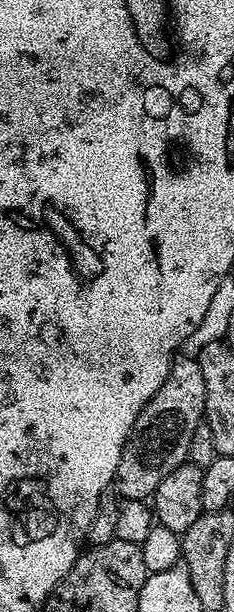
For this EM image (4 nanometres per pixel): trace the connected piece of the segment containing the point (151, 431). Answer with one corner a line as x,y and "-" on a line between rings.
174,358
167,381
147,401
121,449
115,490
121,499
148,500
159,489
159,481
189,457
189,446
195,429
205,418
205,386
203,369
196,358

